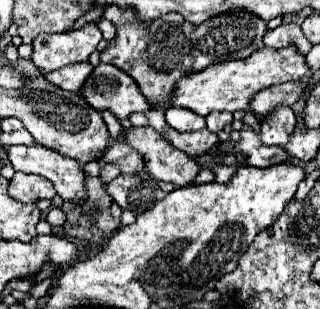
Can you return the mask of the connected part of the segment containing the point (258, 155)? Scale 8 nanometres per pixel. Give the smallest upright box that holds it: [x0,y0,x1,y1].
[194,129,290,183]

